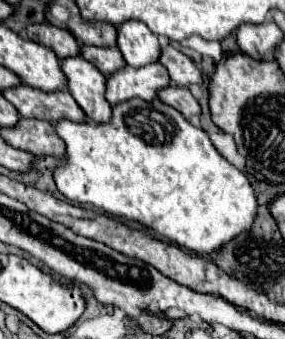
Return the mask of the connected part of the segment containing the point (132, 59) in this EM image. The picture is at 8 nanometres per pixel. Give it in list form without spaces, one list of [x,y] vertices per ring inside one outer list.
[[[138,20],[118,24],[118,40],[116,46],[122,52],[122,58],[130,66],[146,66],[158,60],[160,44],[158,36],[148,30],[146,24]]]

